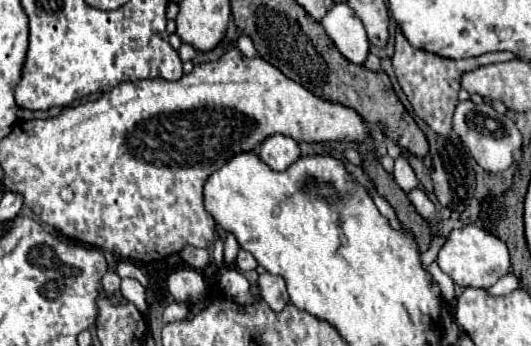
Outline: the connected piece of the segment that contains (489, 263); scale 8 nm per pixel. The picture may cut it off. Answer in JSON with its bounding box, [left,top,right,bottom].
[438,225,510,287]

